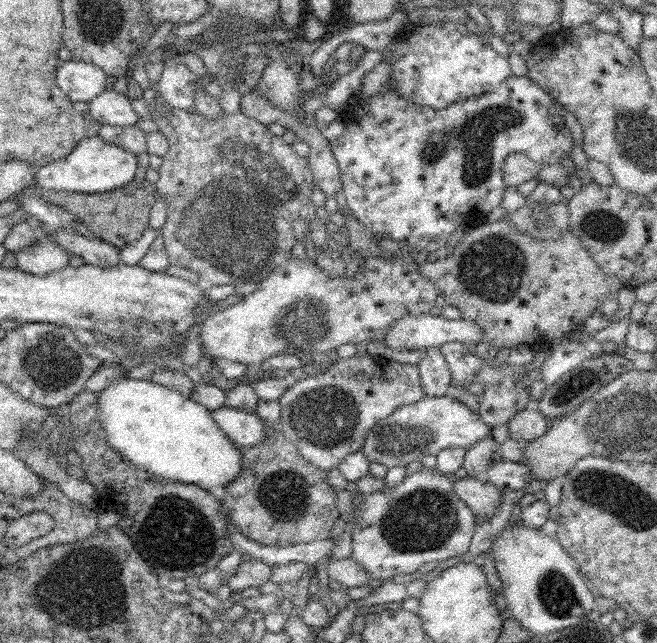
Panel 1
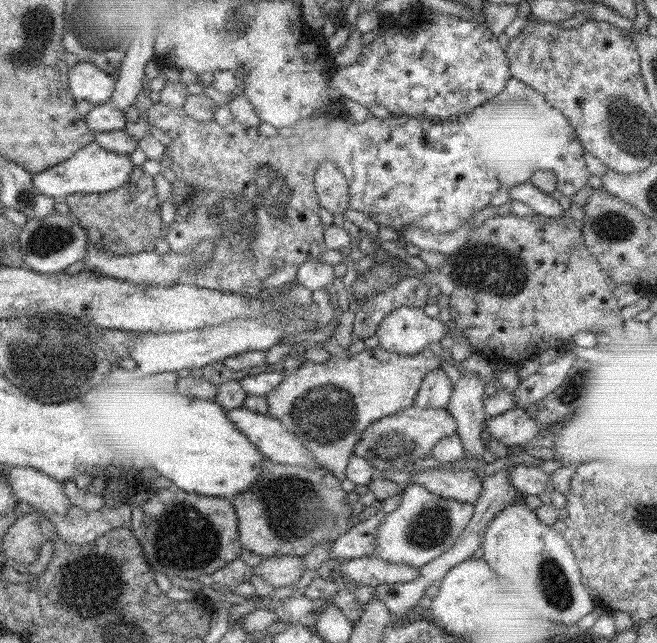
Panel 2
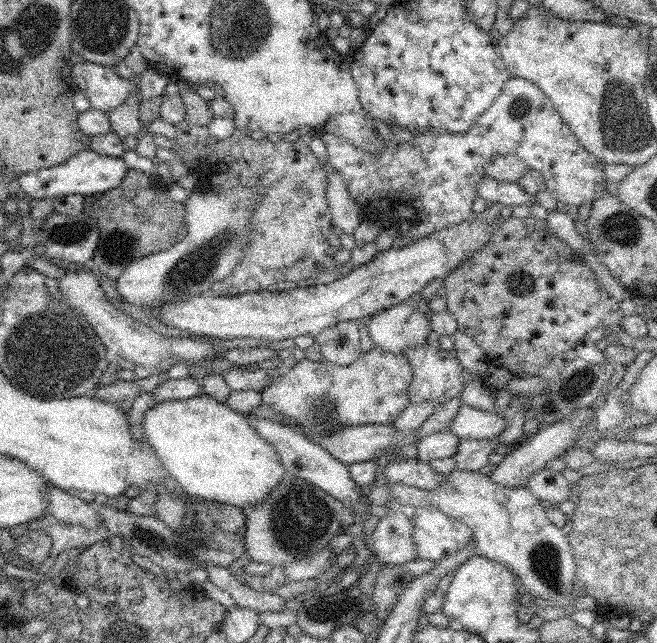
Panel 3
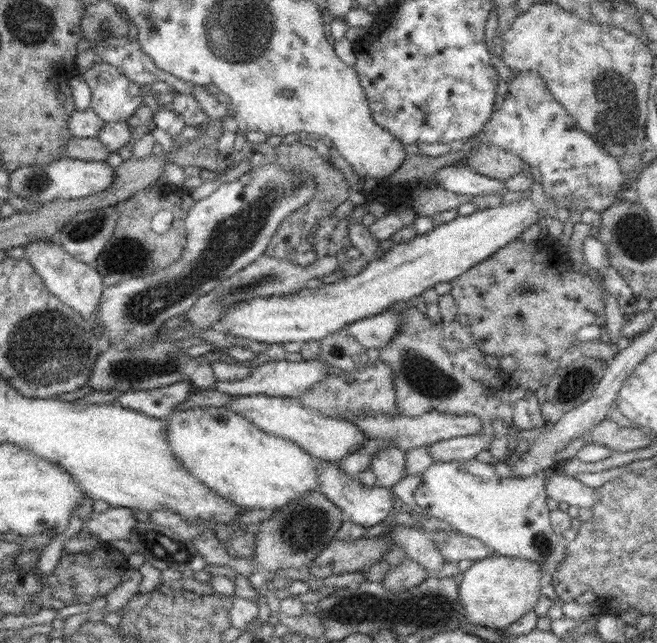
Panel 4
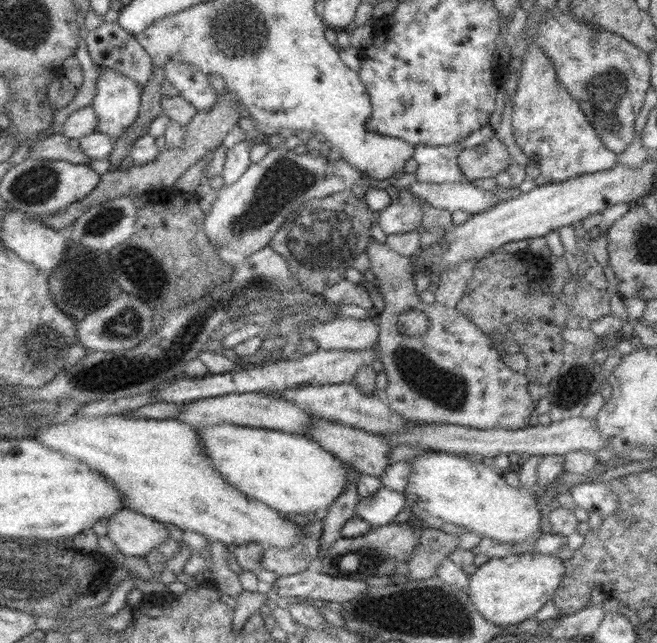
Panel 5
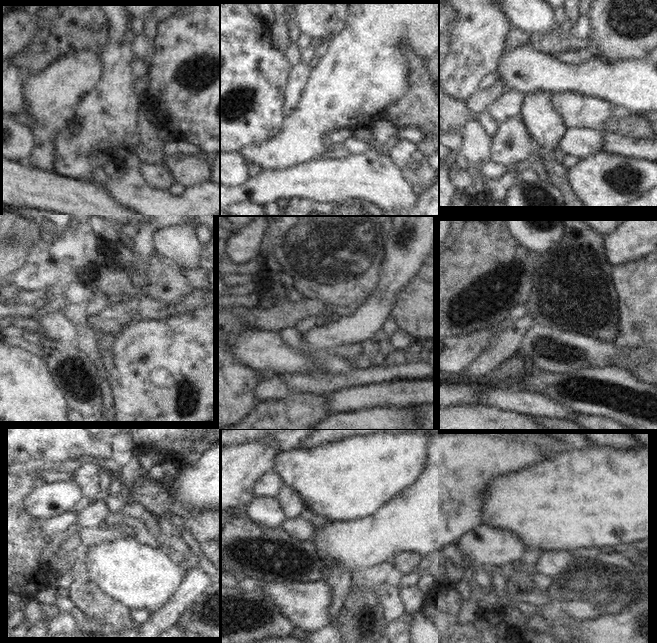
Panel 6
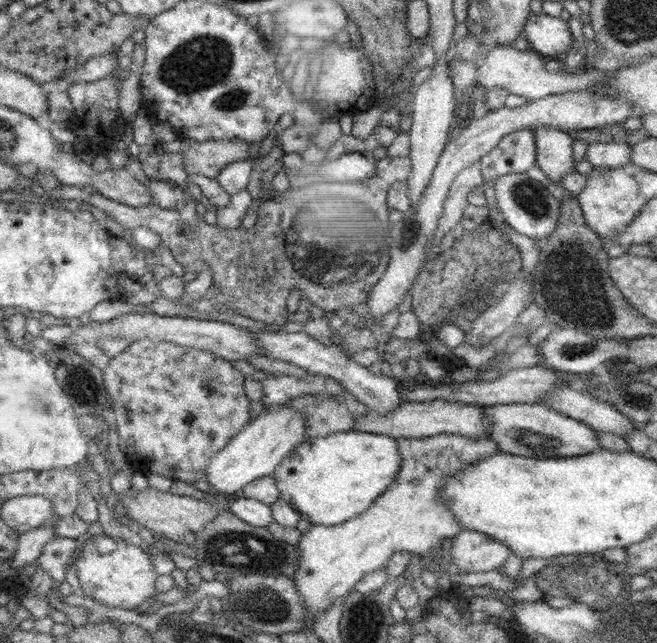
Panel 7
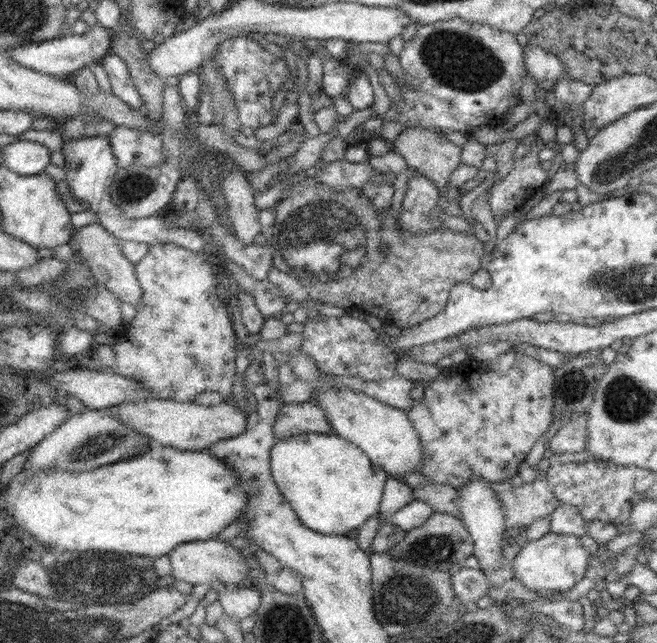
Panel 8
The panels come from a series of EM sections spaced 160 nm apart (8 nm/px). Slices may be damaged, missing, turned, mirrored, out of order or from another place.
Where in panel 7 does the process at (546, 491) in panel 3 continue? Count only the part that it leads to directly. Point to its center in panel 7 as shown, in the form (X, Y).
(23, 514)

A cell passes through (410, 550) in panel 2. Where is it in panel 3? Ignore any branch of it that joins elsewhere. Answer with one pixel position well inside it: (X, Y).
(436, 536)

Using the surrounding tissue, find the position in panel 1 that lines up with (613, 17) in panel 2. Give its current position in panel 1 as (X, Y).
(613, 17)

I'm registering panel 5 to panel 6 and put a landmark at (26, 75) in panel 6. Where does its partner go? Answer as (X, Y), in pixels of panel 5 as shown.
(633, 69)

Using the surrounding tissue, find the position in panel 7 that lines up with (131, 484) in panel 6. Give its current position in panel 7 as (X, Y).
(124, 491)

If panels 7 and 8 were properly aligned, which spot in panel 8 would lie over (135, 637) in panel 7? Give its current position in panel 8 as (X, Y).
(521, 637)

